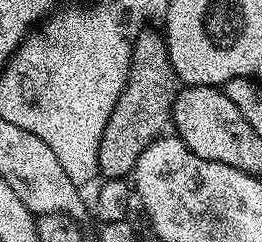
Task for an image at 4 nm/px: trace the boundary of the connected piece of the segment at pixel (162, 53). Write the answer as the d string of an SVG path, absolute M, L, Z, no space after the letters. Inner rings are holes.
M156 28L141 30L132 45L132 63L128 69L124 91L122 96L118 96L118 104L114 104L114 112L110 112L110 120L102 132L102 140L98 144L98 174L101 179L127 179L136 167L138 156L142 156L142 152L146 152L148 145L169 129L174 100L178 93L178 79L168 59L168 44L165 35L161 31L159 34L158 31L152 29Z

